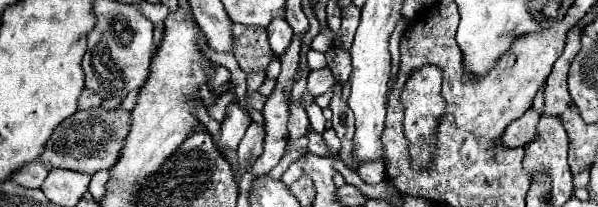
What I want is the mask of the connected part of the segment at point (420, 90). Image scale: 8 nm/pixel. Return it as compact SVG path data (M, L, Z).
M423 66L419 70L413 70L409 80L405 82L401 90L401 104L405 108L403 128L405 138L409 140L409 154L411 154L411 166L417 170L425 170L431 164L433 146L437 146L437 126L445 114L445 100L441 96L441 70L437 66Z

